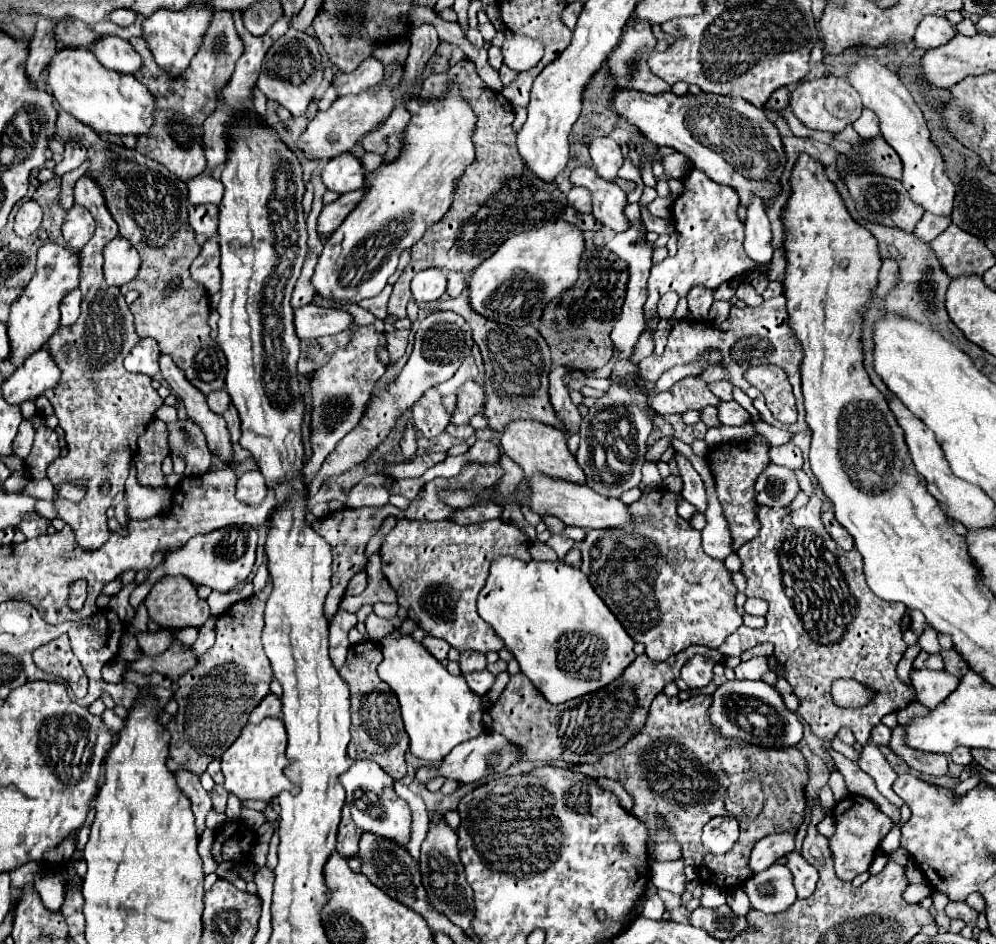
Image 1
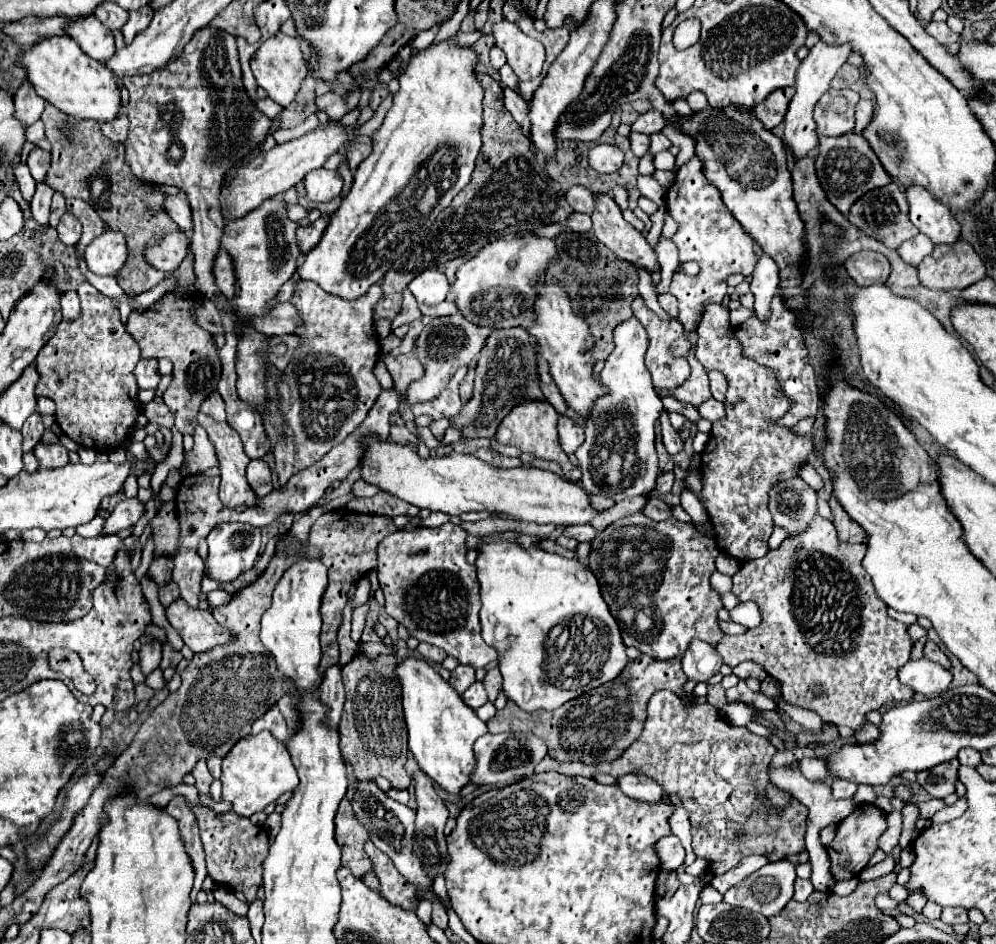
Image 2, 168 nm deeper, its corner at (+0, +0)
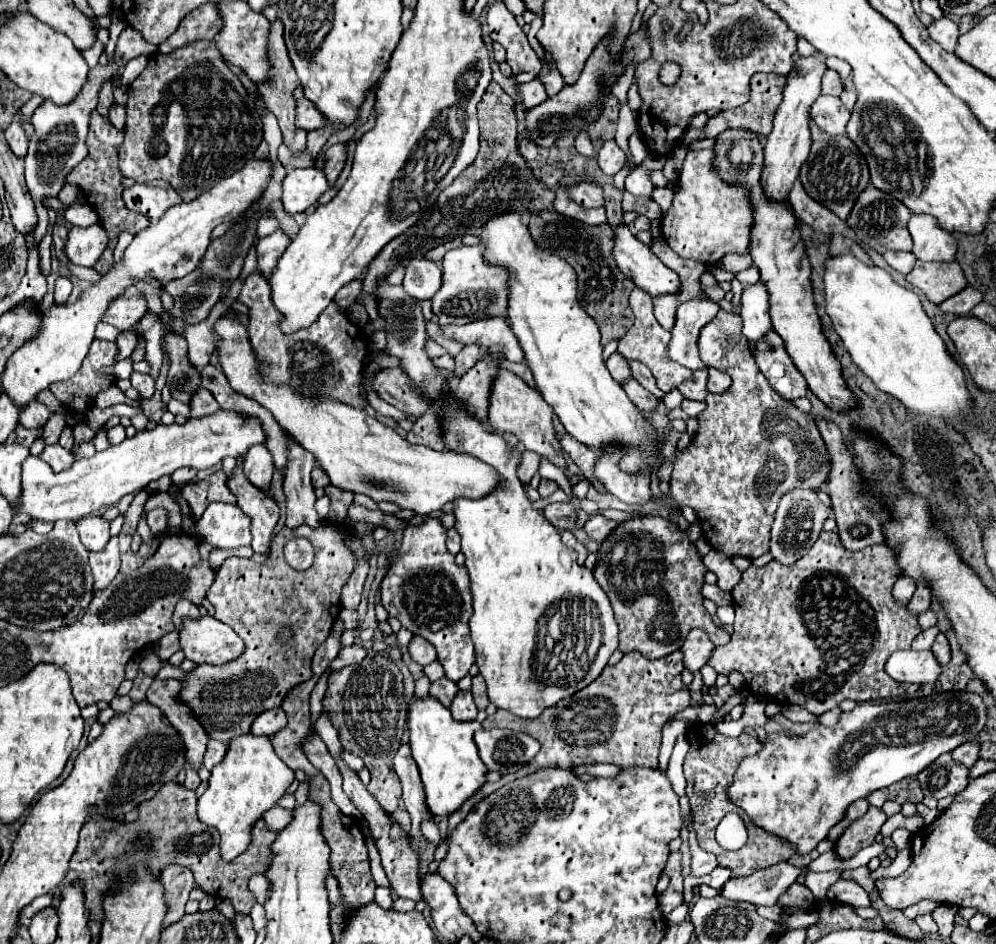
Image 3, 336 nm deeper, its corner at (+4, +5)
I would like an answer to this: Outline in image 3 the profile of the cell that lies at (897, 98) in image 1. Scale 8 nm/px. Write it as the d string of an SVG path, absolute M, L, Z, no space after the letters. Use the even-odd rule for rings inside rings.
M911 214L907 228L913 236L913 254L919 260L949 262L955 258L957 240L953 232L943 230L931 214Z

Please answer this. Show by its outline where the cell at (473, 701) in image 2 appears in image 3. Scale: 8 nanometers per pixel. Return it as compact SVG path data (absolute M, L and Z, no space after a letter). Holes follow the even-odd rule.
M463 690L459 692L453 702L451 702L451 714L453 718L457 720L475 720L477 716L477 706L475 706L475 700L473 700L473 694L471 690Z

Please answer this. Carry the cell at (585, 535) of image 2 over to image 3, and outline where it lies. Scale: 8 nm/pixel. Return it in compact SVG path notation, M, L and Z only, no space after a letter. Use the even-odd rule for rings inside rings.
M595 514L595 516L591 516L591 518L585 522L583 530L587 532L587 536L589 536L591 540L603 542L603 540L609 536L609 530L613 530L613 526L617 526L617 522L609 520L609 518L601 516L601 514Z

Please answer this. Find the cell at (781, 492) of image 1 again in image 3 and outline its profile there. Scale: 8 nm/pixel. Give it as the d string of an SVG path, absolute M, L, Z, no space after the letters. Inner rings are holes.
M795 488L787 494L781 496L779 500L779 508L775 512L775 522L771 528L771 554L775 560L779 560L781 564L793 564L797 562L797 558L801 558L809 546L817 540L825 518L831 516L831 508L827 508L813 490L805 490L805 488Z

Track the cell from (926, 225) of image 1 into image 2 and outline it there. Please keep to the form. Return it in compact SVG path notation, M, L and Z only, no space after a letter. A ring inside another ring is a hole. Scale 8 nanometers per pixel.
M919 233L917 237L905 241L905 243L897 249L899 257L901 257L905 263L911 263L913 267L917 267L927 255L931 255L931 251L933 251L933 243L931 243L925 235L921 235L921 233Z

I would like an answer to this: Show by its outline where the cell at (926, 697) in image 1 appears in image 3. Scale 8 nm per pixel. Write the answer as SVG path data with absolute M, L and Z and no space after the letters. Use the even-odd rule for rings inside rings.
M899 650L891 654L891 658L885 664L885 670L893 680L899 682L913 682L913 684L927 684L937 682L941 674L941 666L935 660L933 652L923 650Z

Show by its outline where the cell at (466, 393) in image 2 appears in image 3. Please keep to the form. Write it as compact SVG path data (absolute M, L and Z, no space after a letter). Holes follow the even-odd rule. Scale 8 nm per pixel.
M465 346L457 356L455 356L455 376L461 378L475 362L481 358L481 350L477 346Z

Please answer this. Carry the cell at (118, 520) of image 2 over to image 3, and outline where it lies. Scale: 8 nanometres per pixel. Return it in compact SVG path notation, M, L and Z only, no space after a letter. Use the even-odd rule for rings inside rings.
M89 516L77 522L77 530L81 536L81 542L87 550L103 550L107 546L107 538L111 538L109 534L109 520L105 520L103 516Z

